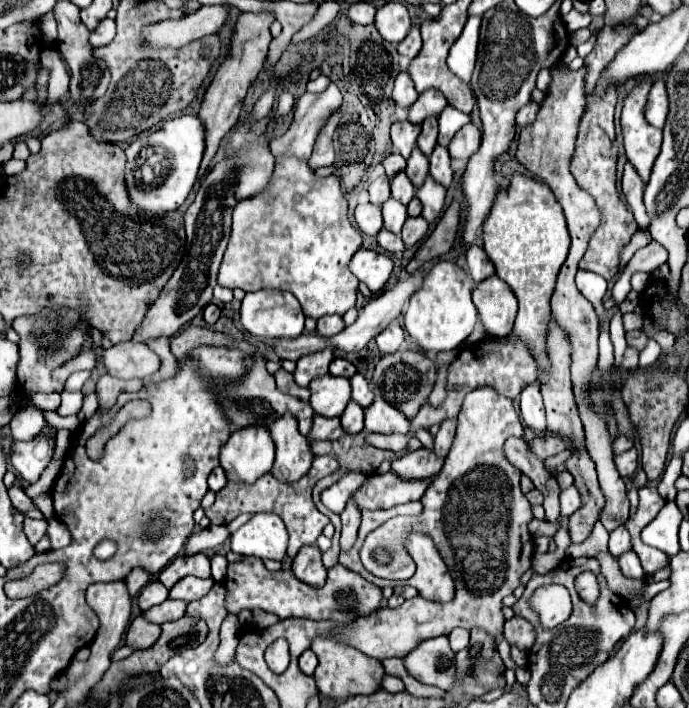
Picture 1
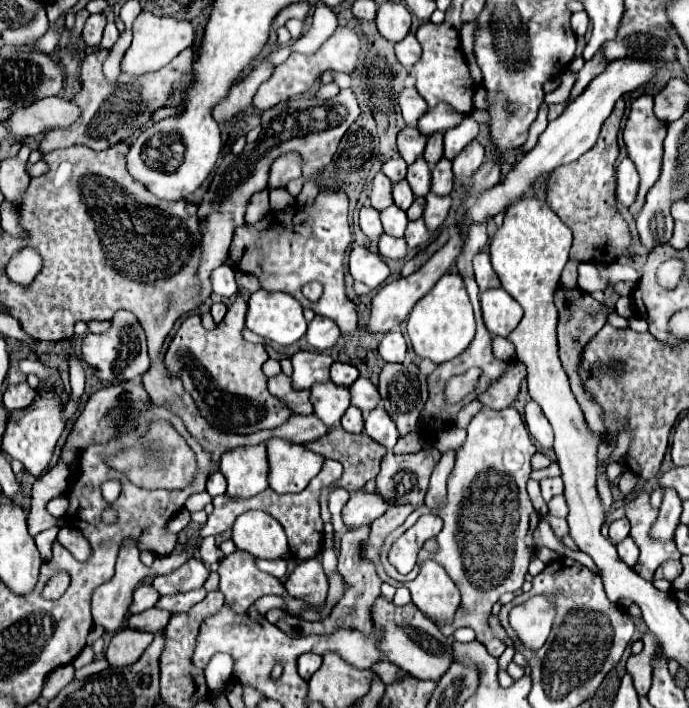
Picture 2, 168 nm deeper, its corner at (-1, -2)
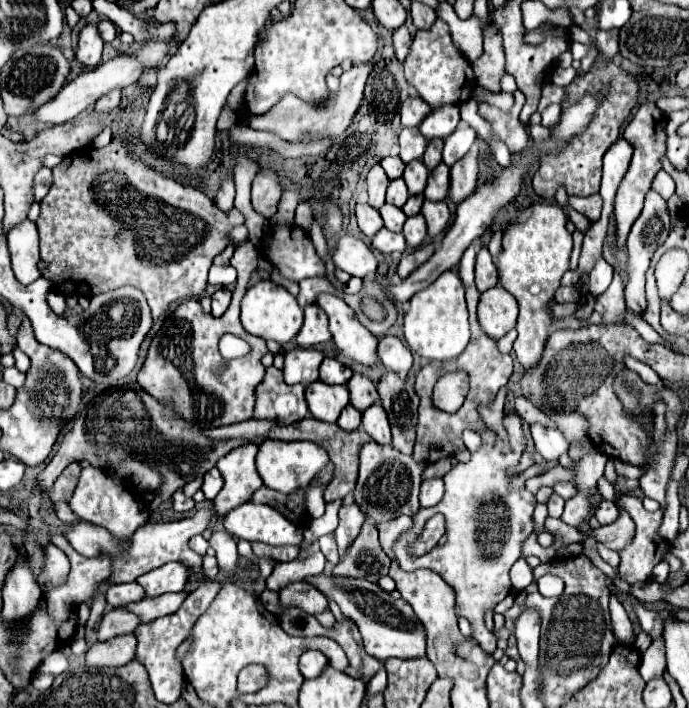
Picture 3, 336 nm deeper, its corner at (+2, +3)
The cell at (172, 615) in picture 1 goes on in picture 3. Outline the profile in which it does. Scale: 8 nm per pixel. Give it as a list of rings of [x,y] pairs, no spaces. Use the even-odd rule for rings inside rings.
[[[109,610],[103,614],[99,628],[97,628],[97,638],[99,642],[111,640],[121,634],[129,634],[139,626],[139,618],[127,610]]]

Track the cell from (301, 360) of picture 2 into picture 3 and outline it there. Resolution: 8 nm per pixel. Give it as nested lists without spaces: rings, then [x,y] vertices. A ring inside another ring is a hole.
[[[295,348],[285,354],[285,382],[287,384],[311,384],[319,378],[319,364],[325,356],[315,348]]]

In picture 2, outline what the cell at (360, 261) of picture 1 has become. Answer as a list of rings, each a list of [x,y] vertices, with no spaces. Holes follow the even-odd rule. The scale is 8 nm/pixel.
[[[354,245],[350,253],[350,273],[356,281],[366,283],[370,289],[378,289],[388,279],[390,269],[380,255],[366,247]]]

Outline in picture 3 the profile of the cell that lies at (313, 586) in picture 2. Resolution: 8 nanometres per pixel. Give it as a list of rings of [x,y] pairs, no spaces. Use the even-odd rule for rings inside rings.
[[[305,580],[291,582],[289,586],[285,586],[279,592],[279,602],[281,602],[281,610],[299,608],[307,614],[325,612],[329,608],[327,598],[323,598],[323,594],[319,594],[319,590],[315,590],[309,582],[305,584]]]

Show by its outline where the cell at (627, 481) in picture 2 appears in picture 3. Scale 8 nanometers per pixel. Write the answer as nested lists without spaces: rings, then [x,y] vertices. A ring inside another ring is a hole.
[[[621,494],[619,498],[619,504],[629,512],[629,516],[633,518],[635,522],[635,536],[633,536],[633,542],[629,546],[625,546],[625,550],[619,550],[619,556],[621,556],[621,562],[619,562],[619,576],[629,582],[629,584],[635,584],[635,582],[649,582],[651,580],[651,574],[653,574],[653,568],[661,562],[663,554],[669,552],[669,544],[664,539],[659,539],[657,534],[657,528],[661,524],[661,516],[663,512],[657,510],[657,512],[647,512],[641,504],[641,498],[635,496],[635,494]]]

